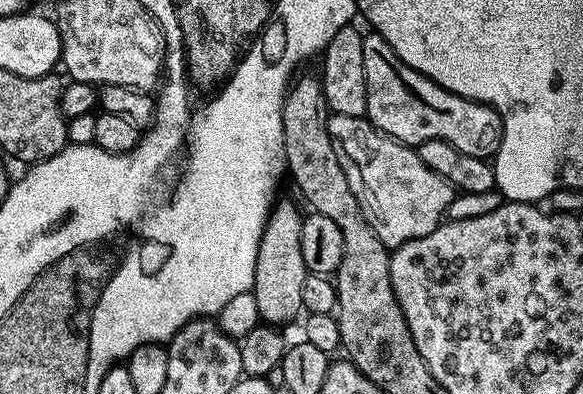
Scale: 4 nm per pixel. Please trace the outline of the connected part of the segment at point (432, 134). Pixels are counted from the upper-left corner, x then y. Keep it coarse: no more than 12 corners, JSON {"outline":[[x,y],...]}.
{"outline":[[364,35],[366,118],[417,148],[491,160],[502,117]]}

